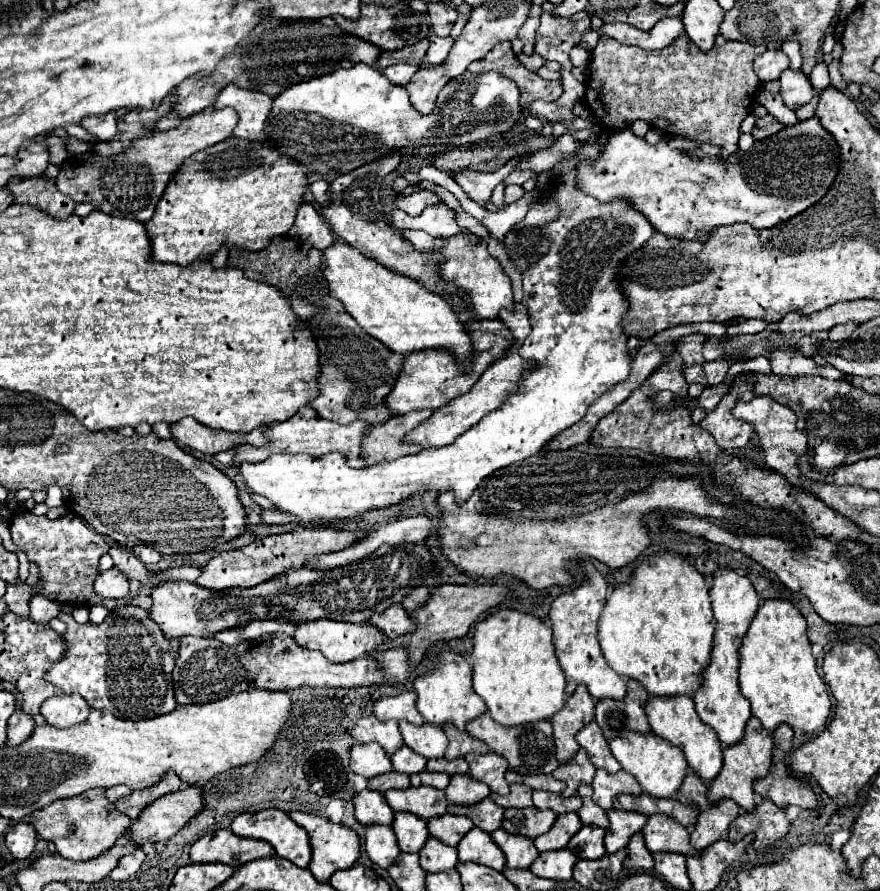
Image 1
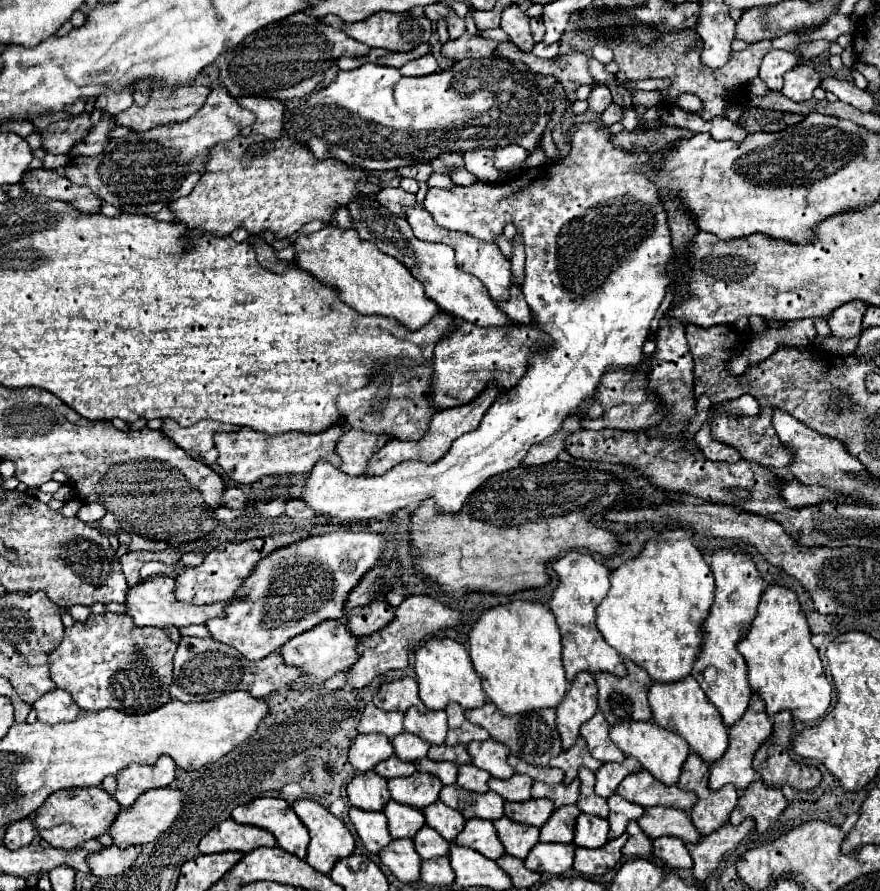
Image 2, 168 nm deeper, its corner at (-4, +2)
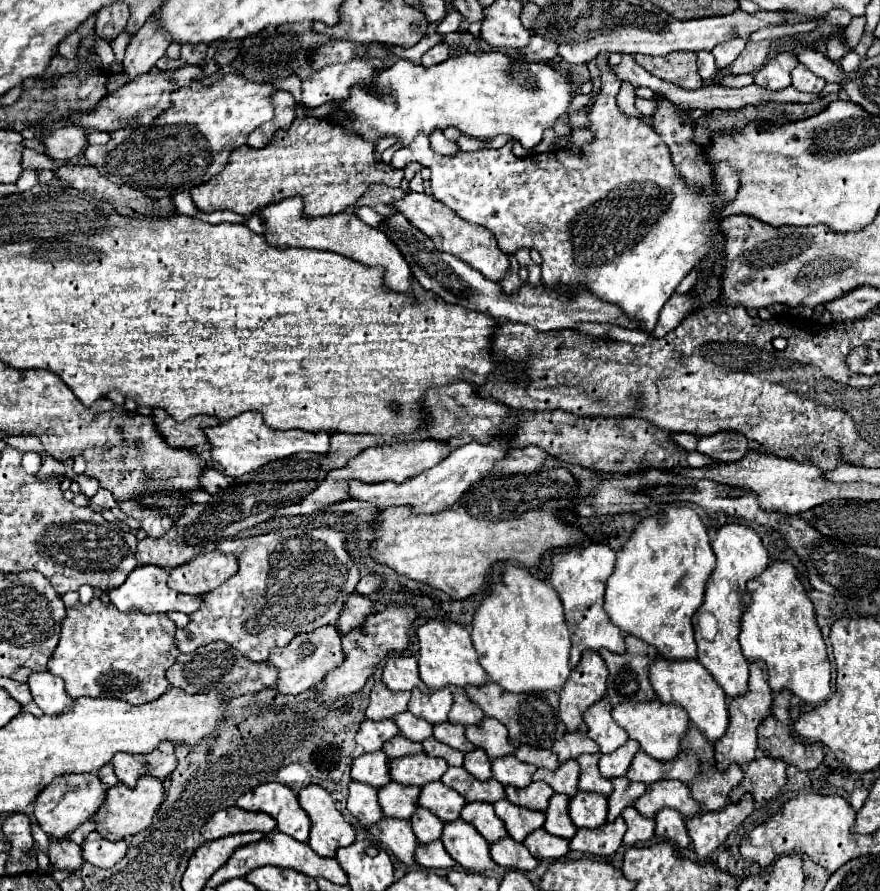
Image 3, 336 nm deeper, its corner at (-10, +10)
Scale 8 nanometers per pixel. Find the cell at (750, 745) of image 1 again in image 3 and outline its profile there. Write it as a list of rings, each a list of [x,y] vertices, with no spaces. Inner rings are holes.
[[[762,660],[750,662],[750,680],[748,680],[748,692],[742,696],[736,696],[730,700],[728,714],[730,714],[730,726],[726,734],[714,744],[714,758],[716,758],[716,768],[726,770],[732,762],[744,766],[754,760],[756,756],[756,728],[766,718],[772,706],[772,690],[768,686],[768,670]]]

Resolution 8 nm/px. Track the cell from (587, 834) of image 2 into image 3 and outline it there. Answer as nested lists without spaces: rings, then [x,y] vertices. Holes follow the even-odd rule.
[[[578,790],[570,798],[568,814],[578,828],[598,828],[606,822],[606,796]]]

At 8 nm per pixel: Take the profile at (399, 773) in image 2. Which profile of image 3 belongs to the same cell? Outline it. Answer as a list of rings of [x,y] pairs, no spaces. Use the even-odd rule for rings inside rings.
[[[394,736],[390,742],[386,742],[386,746],[382,746],[384,754],[388,758],[400,758],[400,756],[406,756],[406,754],[418,754],[422,752],[422,744],[420,742],[412,742],[404,736]]]

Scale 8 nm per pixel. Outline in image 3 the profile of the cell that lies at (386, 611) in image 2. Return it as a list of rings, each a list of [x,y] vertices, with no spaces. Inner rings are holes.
[[[350,594],[350,598],[346,600],[340,616],[338,616],[338,622],[334,624],[340,634],[346,634],[350,632],[352,628],[358,628],[366,616],[370,616],[374,612],[374,604],[372,600],[368,600],[366,596],[360,596],[360,594]]]

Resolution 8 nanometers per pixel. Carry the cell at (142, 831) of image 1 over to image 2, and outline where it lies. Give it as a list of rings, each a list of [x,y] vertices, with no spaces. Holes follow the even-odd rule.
[[[164,788],[164,790],[150,790],[150,794],[142,794],[130,808],[120,810],[116,822],[110,828],[110,834],[114,838],[114,844],[118,848],[128,848],[136,844],[148,844],[154,842],[172,822],[178,818],[178,814],[184,808],[184,794],[174,788]]]

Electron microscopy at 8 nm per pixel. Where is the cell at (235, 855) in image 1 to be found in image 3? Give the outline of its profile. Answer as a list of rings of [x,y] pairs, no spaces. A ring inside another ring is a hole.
[[[238,806],[226,808],[216,812],[208,822],[200,828],[204,840],[218,840],[228,834],[238,834],[238,832],[272,832],[276,828],[274,818],[270,818],[264,812],[248,812]]]

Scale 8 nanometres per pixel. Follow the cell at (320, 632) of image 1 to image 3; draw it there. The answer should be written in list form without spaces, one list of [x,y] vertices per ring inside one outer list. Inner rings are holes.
[[[322,626],[314,630],[312,634],[298,634],[294,642],[286,648],[278,648],[270,652],[270,658],[266,660],[270,666],[278,670],[276,680],[276,692],[280,694],[300,694],[308,688],[316,686],[326,672],[338,668],[342,664],[342,648],[340,648],[340,634],[334,626]]]

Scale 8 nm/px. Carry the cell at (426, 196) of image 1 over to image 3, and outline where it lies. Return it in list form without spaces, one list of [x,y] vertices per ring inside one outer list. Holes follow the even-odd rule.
[[[370,186],[366,190],[366,194],[356,202],[356,208],[360,206],[370,206],[372,210],[376,210],[382,216],[390,216],[392,210],[392,202],[398,200],[400,196],[404,196],[404,192],[400,188],[388,188],[388,186]]]

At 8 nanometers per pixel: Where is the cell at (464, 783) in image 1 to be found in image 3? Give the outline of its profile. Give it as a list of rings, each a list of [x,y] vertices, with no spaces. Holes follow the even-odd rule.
[[[474,748],[470,752],[466,752],[464,756],[464,768],[478,780],[490,780],[492,778],[492,770],[490,770],[490,758],[486,756],[486,752],[482,748]]]

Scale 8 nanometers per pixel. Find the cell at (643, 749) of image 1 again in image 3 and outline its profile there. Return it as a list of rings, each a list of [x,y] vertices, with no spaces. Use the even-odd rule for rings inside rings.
[[[660,700],[650,702],[622,702],[614,706],[612,718],[626,728],[628,736],[640,742],[640,748],[658,760],[672,760],[680,752],[680,740],[688,730],[690,718],[682,706],[676,704],[662,704]]]

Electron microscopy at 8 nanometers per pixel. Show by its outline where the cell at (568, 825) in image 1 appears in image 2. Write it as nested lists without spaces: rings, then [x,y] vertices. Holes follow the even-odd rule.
[[[562,806],[556,808],[550,816],[548,824],[540,828],[540,842],[564,842],[570,844],[574,838],[574,822],[578,818],[578,806]]]

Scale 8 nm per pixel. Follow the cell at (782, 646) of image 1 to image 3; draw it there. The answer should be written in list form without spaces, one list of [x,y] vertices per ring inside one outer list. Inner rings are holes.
[[[774,560],[768,568],[748,582],[752,602],[742,614],[740,646],[746,660],[764,660],[768,666],[768,684],[774,692],[788,688],[808,704],[828,700],[830,690],[830,662],[822,632],[816,624],[814,608],[796,570],[788,562]]]

